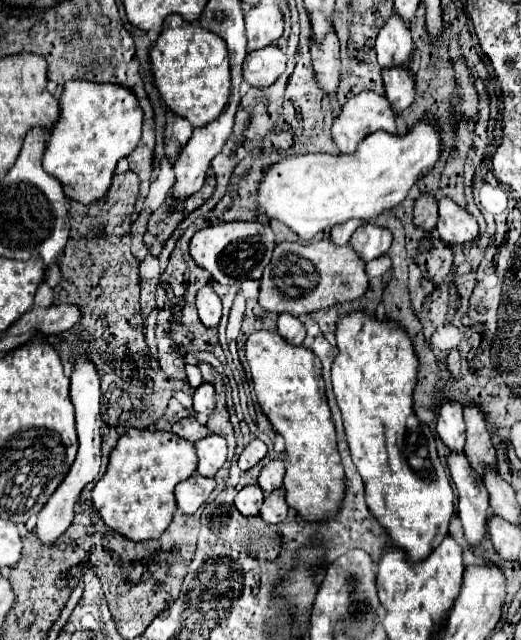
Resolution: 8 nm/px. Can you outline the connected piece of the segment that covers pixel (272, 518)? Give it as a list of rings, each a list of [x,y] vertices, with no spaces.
[[[280,487],[266,495],[262,509],[260,509],[260,517],[266,523],[280,523],[280,521],[288,519],[288,511],[290,511],[290,507],[286,503],[286,489]]]

